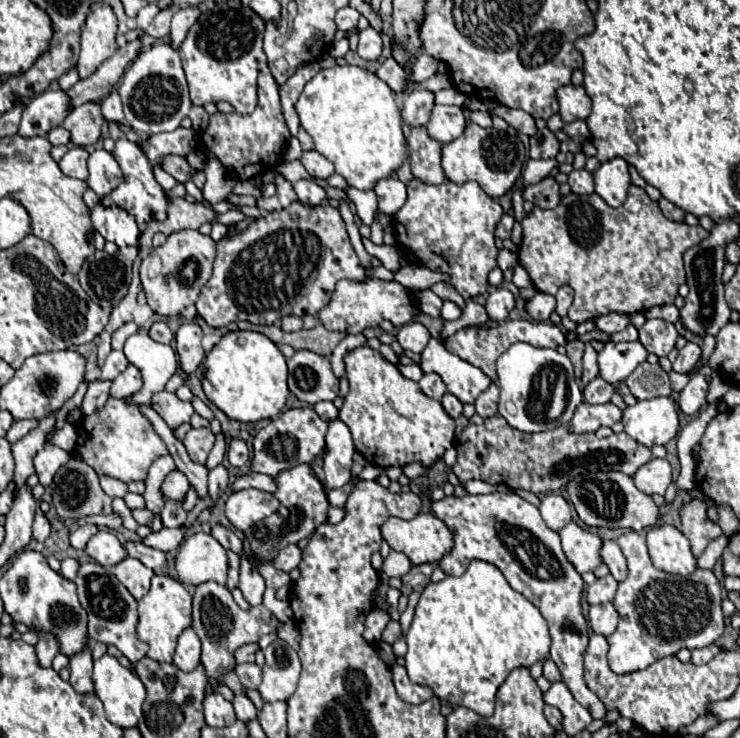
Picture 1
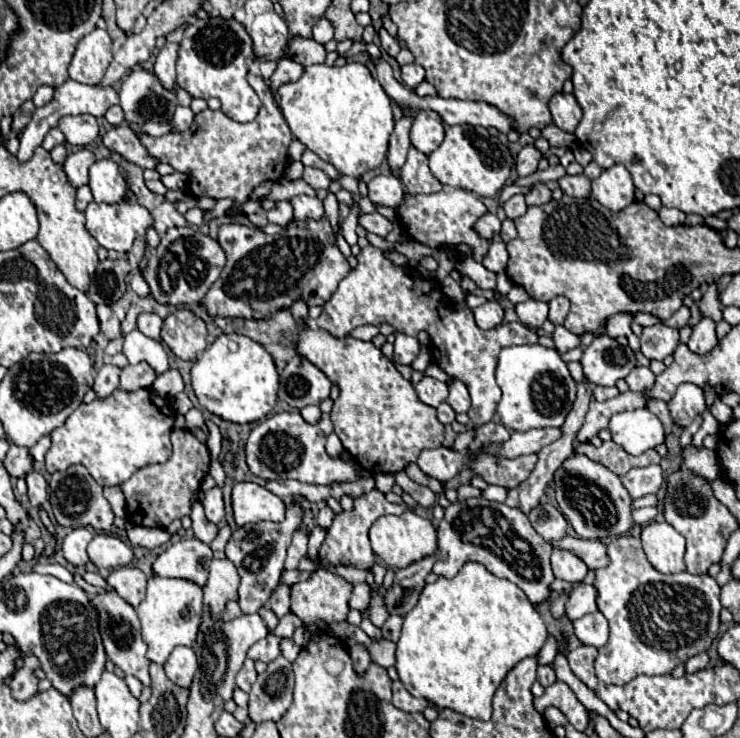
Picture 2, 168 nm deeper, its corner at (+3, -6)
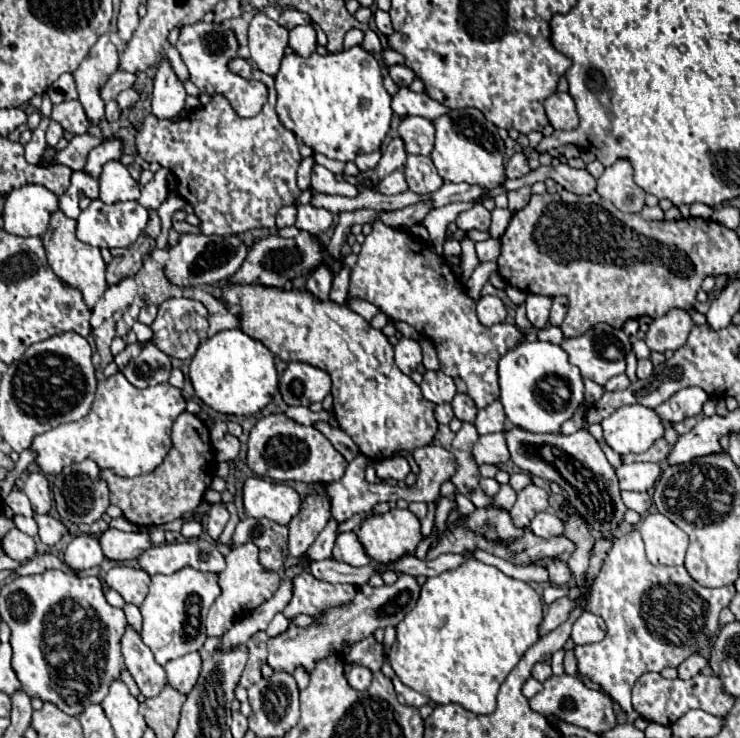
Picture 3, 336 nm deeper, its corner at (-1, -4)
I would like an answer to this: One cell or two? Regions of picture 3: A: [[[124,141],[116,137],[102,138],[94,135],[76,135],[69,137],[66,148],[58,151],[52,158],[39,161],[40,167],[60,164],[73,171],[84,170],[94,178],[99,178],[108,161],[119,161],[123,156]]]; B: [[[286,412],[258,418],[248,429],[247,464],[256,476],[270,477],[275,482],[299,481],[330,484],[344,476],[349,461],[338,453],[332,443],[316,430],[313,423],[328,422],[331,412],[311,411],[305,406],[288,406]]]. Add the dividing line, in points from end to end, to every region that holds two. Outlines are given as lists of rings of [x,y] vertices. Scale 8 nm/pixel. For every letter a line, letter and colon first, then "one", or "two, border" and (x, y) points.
A: two, border (104, 139), (87, 154), (83, 169)
B: two, border (284, 414), (301, 424), (312, 426)

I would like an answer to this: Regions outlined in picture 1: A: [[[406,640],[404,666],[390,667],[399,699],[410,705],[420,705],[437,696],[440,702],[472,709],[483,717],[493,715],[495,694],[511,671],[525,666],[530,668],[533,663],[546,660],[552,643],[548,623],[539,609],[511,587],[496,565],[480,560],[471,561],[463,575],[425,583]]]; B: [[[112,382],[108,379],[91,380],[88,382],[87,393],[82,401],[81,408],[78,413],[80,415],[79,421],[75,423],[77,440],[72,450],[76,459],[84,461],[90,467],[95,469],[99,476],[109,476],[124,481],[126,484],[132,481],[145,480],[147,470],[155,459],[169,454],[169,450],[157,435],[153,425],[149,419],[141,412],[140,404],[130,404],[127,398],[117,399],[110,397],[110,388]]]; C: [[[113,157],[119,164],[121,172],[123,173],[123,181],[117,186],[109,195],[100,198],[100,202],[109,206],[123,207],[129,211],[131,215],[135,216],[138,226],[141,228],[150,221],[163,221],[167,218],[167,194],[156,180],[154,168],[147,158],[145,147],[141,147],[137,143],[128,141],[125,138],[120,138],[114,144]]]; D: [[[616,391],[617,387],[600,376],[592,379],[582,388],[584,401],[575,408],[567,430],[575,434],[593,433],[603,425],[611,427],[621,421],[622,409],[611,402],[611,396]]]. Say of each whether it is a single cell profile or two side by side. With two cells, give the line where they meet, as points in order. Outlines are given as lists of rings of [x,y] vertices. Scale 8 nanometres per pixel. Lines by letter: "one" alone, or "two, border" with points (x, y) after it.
A: two, border (405, 666), (408, 678), (412, 682), (425, 684), (434, 695)
B: two, border (109, 395), (100, 407), (88, 415), (80, 417)
C: one
D: two, border (584, 401), (592, 404), (610, 402)

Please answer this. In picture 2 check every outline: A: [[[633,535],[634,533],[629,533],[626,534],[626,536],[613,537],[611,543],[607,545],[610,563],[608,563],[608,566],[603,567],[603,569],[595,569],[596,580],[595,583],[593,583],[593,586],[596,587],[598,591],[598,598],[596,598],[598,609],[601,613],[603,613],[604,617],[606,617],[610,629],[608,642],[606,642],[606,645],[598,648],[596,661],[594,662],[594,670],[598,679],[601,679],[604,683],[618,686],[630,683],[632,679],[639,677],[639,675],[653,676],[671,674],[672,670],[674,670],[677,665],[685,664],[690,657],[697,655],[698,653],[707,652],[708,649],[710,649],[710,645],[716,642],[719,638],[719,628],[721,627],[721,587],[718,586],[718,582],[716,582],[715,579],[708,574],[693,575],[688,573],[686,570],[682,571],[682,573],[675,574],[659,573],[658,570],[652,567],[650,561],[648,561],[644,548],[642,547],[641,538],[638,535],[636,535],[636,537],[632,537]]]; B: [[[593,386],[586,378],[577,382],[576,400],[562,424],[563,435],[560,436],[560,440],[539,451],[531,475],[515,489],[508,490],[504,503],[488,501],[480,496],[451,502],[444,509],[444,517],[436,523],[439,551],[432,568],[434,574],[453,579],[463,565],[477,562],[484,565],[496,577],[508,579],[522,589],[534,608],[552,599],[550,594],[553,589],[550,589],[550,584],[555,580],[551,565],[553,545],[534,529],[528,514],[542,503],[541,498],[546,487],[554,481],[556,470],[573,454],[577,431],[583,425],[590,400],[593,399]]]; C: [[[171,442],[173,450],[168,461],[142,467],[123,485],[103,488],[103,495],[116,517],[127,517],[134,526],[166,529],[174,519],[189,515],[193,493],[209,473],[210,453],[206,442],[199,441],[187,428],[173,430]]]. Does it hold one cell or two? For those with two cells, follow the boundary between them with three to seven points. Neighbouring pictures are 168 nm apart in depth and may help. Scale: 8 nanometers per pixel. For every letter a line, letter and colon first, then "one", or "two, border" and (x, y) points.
A: one
B: two, border (504, 502), (509, 506), (519, 508), (527, 516)
C: two, border (119, 485), (124, 495), (127, 516)

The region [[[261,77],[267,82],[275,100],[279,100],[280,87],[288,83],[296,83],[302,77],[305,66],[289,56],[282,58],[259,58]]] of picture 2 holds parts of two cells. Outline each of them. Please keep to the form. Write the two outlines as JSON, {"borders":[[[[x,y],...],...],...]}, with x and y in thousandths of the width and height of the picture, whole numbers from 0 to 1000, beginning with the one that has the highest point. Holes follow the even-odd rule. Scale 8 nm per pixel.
{"borders":[[[[391,76],[381,77],[377,83],[376,92],[373,92],[373,98],[361,110],[372,136],[377,136],[374,126],[378,118],[389,112],[400,112],[408,104],[411,96],[412,89],[407,85],[397,83]]],[[[350,79],[353,104],[357,107],[357,111],[364,110],[369,99],[373,98],[373,92],[376,92],[378,81],[380,79]]]]}

